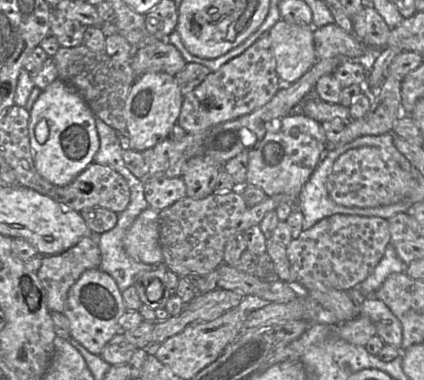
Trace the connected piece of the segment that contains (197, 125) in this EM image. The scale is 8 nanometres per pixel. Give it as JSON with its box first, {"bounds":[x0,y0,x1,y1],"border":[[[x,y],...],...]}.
{"bounds":[177,33,282,133],"border":[[[264,33],[241,55],[231,59],[188,93],[183,100],[177,124],[187,133],[205,130],[217,124],[235,120],[267,104],[282,88],[276,72],[272,41]]]}

